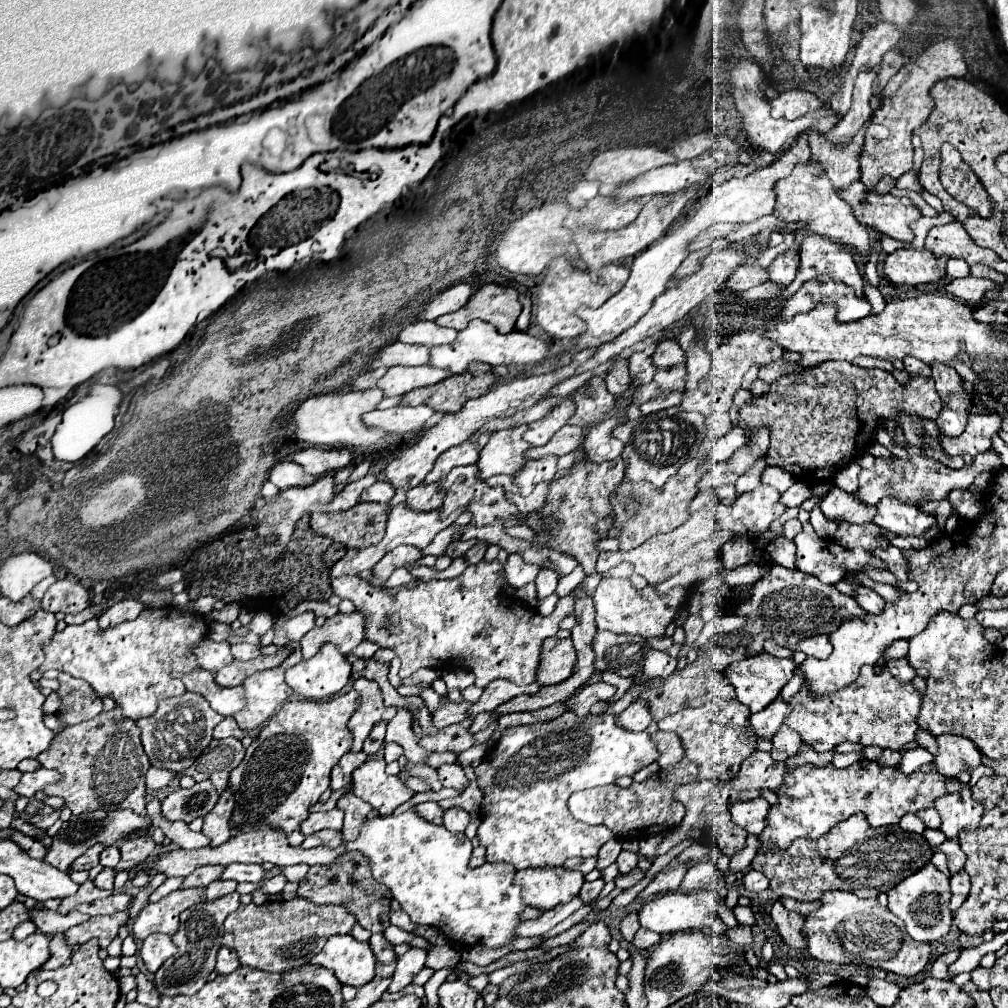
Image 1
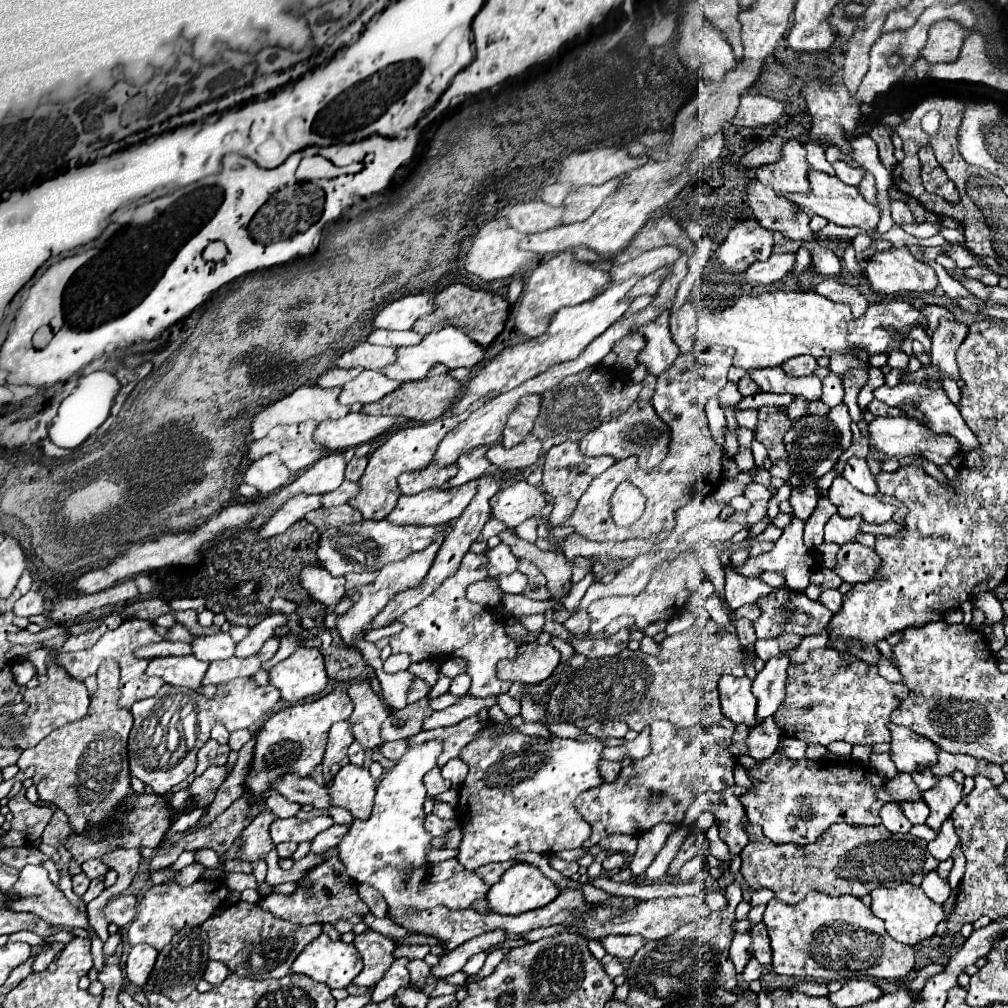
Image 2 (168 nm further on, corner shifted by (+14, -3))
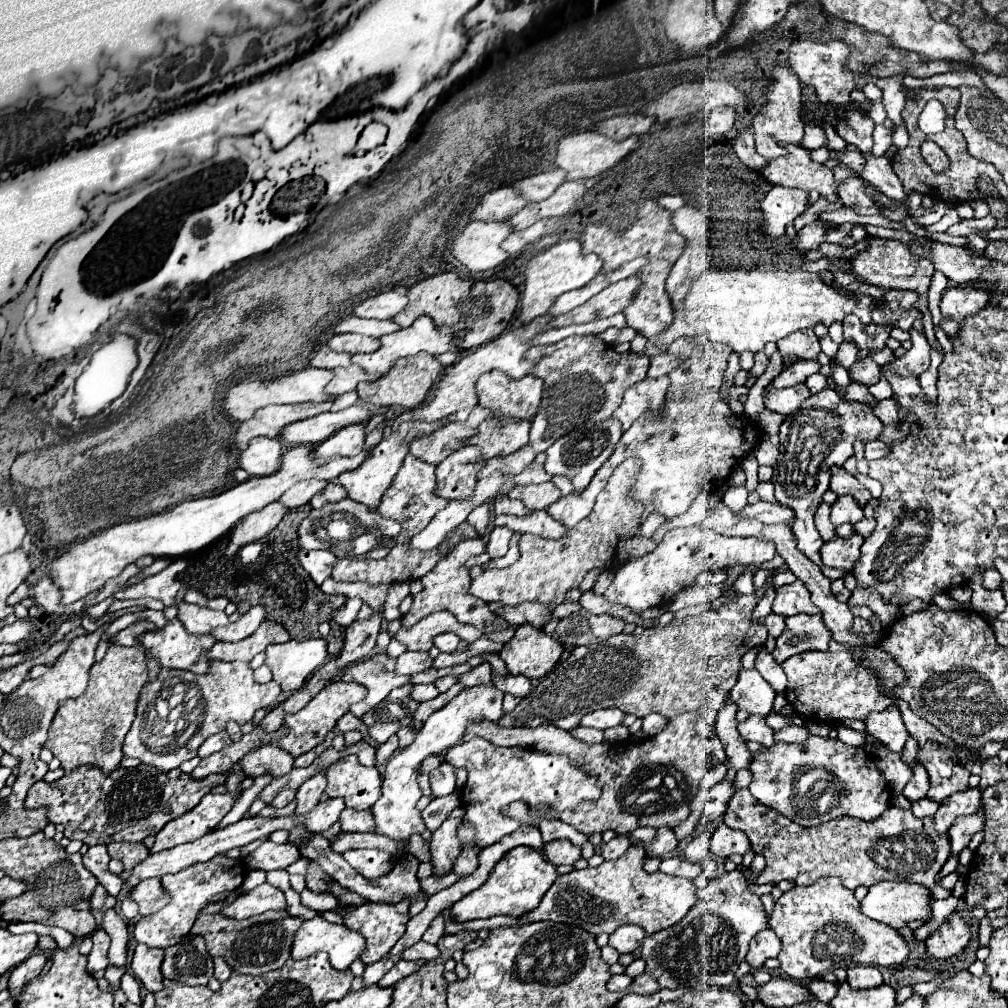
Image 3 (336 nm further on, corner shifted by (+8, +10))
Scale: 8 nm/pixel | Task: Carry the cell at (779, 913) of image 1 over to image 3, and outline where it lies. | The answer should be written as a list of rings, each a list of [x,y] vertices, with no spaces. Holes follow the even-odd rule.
[[[768,928],[758,932],[758,936],[754,936],[754,940],[750,942],[750,950],[746,956],[746,962],[752,968],[762,968],[764,962],[768,958],[776,958],[780,952],[780,940],[778,936]]]

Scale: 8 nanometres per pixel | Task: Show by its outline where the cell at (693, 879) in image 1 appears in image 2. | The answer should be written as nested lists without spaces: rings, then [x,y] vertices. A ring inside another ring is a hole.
[[[696,855],[692,861],[684,863],[684,867],[682,867],[680,873],[678,873],[678,881],[688,883],[688,881],[692,881],[694,877],[698,877],[698,875],[702,873],[702,869],[704,869],[704,863],[706,863],[704,855]]]

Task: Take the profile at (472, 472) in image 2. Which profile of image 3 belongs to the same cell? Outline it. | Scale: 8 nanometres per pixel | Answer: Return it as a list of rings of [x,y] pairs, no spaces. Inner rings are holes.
[[[462,448],[452,452],[436,466],[436,494],[446,500],[470,500],[476,476],[484,462],[476,462],[478,448]]]

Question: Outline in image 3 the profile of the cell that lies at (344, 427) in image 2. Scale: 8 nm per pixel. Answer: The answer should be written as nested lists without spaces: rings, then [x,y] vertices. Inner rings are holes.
[[[354,404],[340,412],[324,412],[306,420],[298,420],[294,424],[288,424],[282,428],[282,440],[286,444],[318,444],[330,438],[334,432],[350,426],[360,424],[368,420],[368,410],[364,410],[360,404]]]

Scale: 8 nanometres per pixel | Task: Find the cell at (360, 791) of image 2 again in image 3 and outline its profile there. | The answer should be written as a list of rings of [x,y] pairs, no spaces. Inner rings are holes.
[[[344,756],[326,770],[326,794],[344,798],[348,808],[368,810],[380,798],[380,772],[374,766],[362,766],[356,756]]]

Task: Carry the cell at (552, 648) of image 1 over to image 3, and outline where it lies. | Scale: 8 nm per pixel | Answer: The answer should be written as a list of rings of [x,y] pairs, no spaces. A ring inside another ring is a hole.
[[[532,624],[516,628],[514,638],[498,652],[510,674],[524,674],[528,678],[546,676],[560,660],[564,646]]]

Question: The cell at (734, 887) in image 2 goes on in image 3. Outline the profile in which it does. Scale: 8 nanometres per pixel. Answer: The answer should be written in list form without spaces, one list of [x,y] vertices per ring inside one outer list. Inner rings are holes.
[[[740,870],[724,872],[722,876],[710,880],[710,884],[706,886],[706,892],[710,892],[710,898],[698,900],[682,922],[654,936],[646,936],[642,942],[642,958],[646,962],[646,972],[654,980],[658,980],[660,988],[678,988],[678,986],[696,984],[696,982],[708,982],[712,986],[734,984],[734,972],[738,970],[738,964],[744,962],[750,940],[760,930],[768,928],[768,914],[764,910],[764,904],[756,894],[750,892],[748,882]]]

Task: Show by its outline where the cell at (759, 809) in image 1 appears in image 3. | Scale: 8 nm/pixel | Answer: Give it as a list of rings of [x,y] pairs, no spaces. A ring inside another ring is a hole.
[[[718,826],[714,830],[712,846],[710,846],[710,852],[714,856],[728,858],[730,854],[746,854],[748,850],[750,850],[750,842],[746,840],[744,832],[732,830],[732,828],[726,828],[726,826]]]

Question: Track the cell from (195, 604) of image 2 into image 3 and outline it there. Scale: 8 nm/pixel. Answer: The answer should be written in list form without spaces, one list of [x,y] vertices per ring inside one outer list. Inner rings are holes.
[[[176,558],[168,568],[162,572],[148,576],[136,584],[118,588],[112,598],[114,600],[126,600],[126,598],[156,598],[164,606],[172,606],[176,602],[176,594],[180,590],[180,580],[176,580],[178,574],[182,574],[188,568],[186,558]]]

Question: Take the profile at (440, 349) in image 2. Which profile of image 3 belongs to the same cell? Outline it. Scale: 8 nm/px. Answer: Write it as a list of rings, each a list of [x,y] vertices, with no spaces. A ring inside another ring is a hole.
[[[420,316],[420,318],[414,320],[412,326],[382,336],[380,338],[380,348],[376,352],[372,352],[372,354],[352,354],[352,364],[360,366],[364,372],[370,372],[370,374],[386,374],[392,368],[392,364],[400,358],[410,358],[410,356],[416,356],[418,352],[442,354],[442,352],[448,352],[448,350],[460,352],[460,348],[454,344],[454,336],[446,338],[442,332],[438,332],[438,328],[434,326],[434,322],[428,316]]]

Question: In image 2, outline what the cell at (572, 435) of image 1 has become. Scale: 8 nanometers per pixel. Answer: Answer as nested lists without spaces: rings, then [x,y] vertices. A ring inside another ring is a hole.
[[[532,435],[532,437],[528,437],[528,441],[512,447],[512,449],[506,449],[502,445],[490,447],[486,457],[498,469],[530,469],[540,459],[540,451],[542,451],[542,441]]]

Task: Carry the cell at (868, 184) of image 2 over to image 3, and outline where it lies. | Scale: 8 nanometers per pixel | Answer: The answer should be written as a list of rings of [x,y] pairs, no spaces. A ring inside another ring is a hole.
[[[824,144],[824,146],[828,148],[830,158],[836,158],[838,162],[846,164],[848,168],[852,168],[852,170],[856,170],[856,172],[862,172],[862,168],[864,168],[864,160],[862,160],[862,154],[860,154],[858,150],[848,150],[848,148],[844,148],[842,152],[836,152],[836,150],[832,150],[828,144]]]

